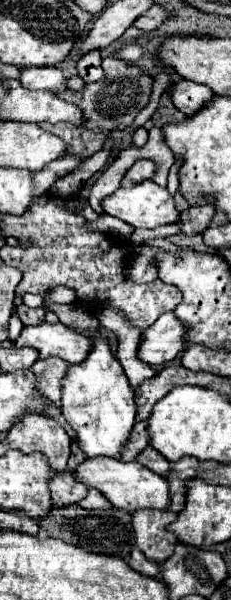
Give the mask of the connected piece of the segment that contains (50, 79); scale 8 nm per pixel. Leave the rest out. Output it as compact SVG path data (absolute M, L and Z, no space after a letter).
M22 68L20 82L28 90L66 90L66 78L60 68Z

